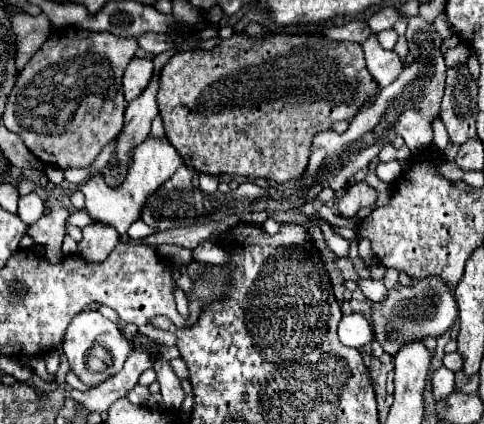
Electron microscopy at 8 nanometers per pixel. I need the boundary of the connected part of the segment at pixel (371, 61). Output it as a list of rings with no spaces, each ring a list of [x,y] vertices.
[[[370,36],[362,44],[362,48],[366,54],[366,66],[382,88],[388,86],[390,82],[394,82],[394,78],[402,72],[404,64],[408,62],[408,56],[402,60],[394,50],[384,50],[374,36]]]

